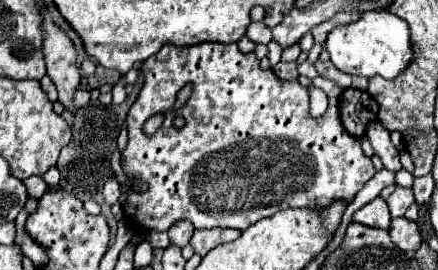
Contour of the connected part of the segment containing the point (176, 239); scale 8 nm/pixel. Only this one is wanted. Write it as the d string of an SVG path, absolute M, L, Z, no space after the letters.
M178 221L178 223L174 223L172 229L168 229L170 245L176 245L176 247L184 249L190 243L192 233L194 233L194 225L190 221Z

